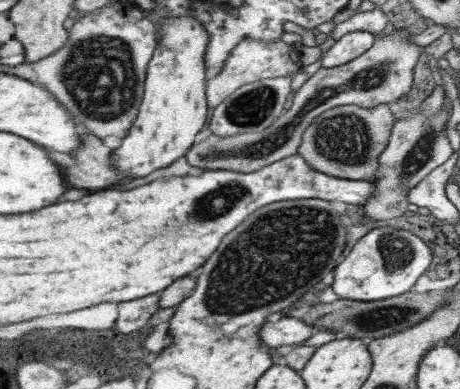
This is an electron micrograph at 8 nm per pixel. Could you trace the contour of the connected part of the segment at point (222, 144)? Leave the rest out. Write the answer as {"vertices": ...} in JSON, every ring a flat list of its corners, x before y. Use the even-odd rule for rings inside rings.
{"vertices":[[393,30,384,36,377,36,373,44,345,64,333,68,321,68,309,77,293,97,289,111,284,112,277,122,269,128,256,133,243,133,236,136,218,136,211,132,208,138,194,144,186,158,195,168,208,170,230,170,250,173,261,170,273,162,279,162,287,156,299,152,301,138,305,126,322,112,333,107,343,107,348,104,363,108,377,104,393,104,395,99,405,95,411,89,415,63,423,49,409,40,407,30]]}

